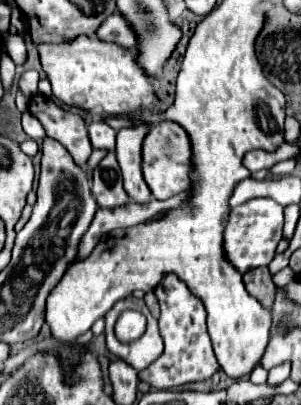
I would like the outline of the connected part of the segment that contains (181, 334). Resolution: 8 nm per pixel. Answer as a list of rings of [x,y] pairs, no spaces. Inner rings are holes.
[[[164,275],[164,279],[160,279],[160,283],[154,287],[154,295],[158,297],[160,303],[158,323],[160,323],[160,335],[164,339],[164,353],[160,355],[160,359],[156,359],[156,363],[152,363],[152,367],[148,367],[148,371],[142,371],[138,375],[140,381],[152,383],[154,389],[170,389],[192,381],[210,379],[220,369],[220,365],[216,361],[206,331],[204,305],[176,275]]]

